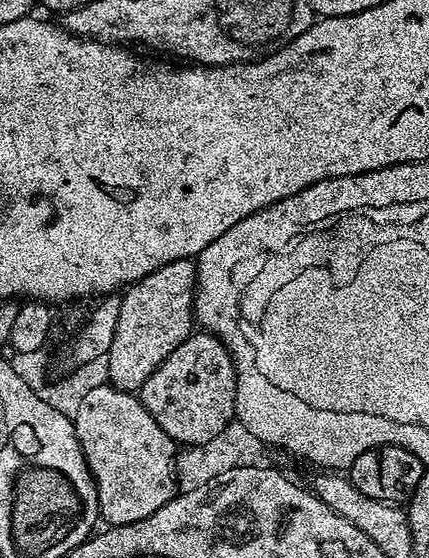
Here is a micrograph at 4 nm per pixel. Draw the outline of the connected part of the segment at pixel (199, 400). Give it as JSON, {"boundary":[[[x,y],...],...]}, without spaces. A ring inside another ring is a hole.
{"boundary":[[[191,333],[190,337],[148,376],[142,385],[140,397],[144,408],[164,428],[164,432],[182,446],[205,444],[219,436],[230,422],[235,421],[236,380],[238,370],[230,347],[215,334]]]}

